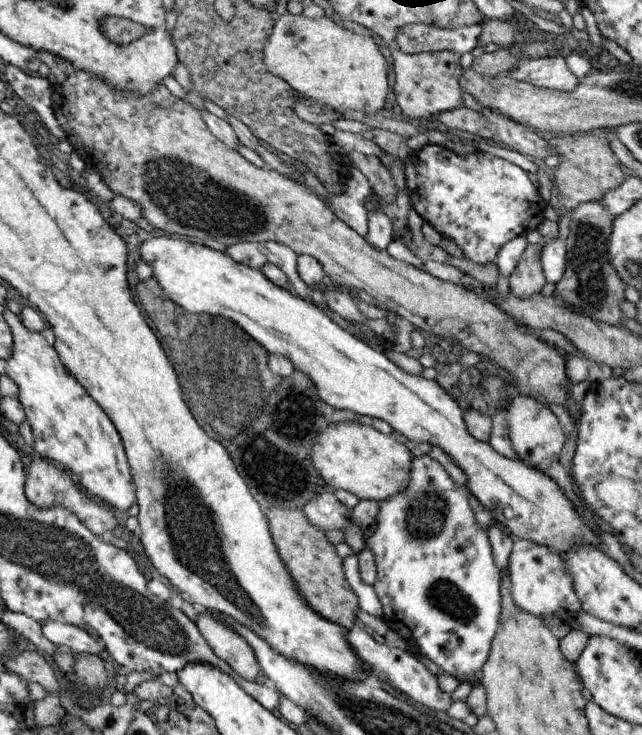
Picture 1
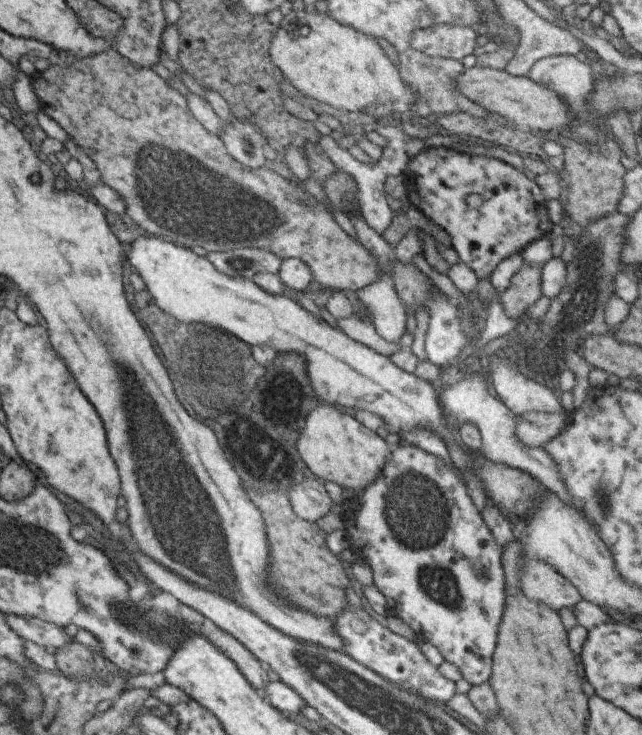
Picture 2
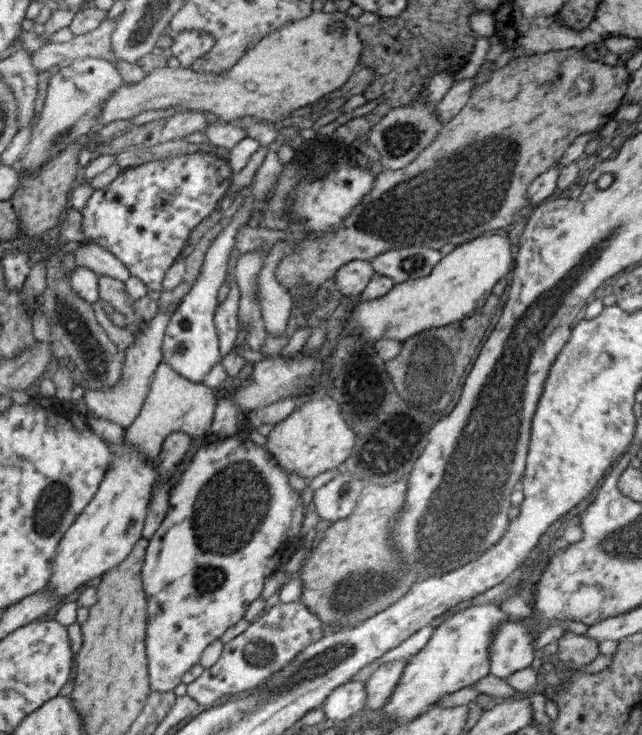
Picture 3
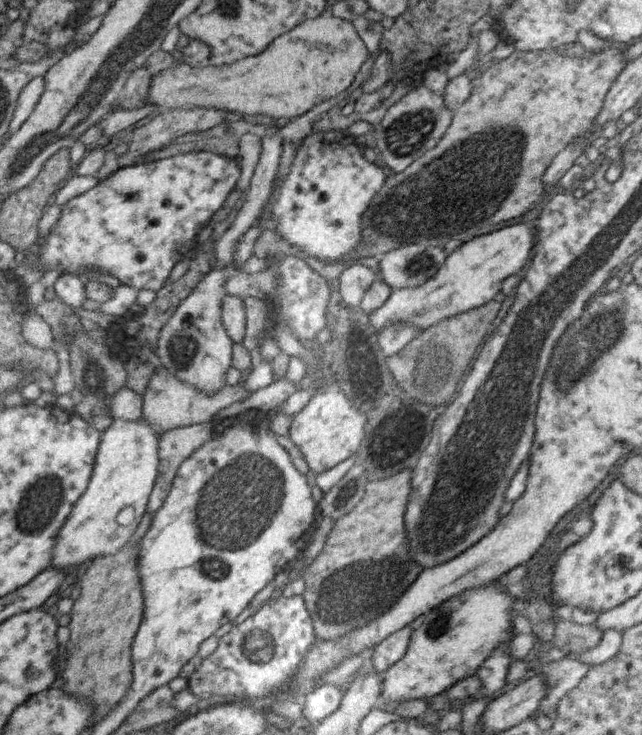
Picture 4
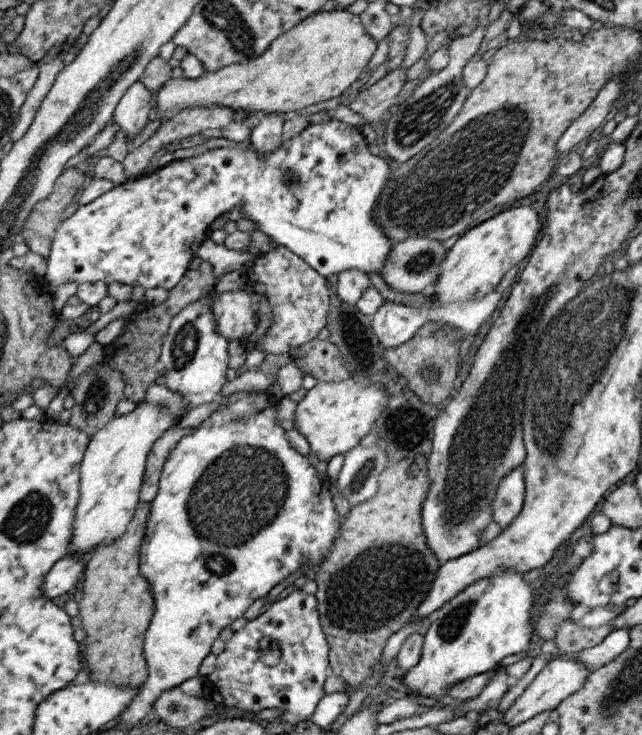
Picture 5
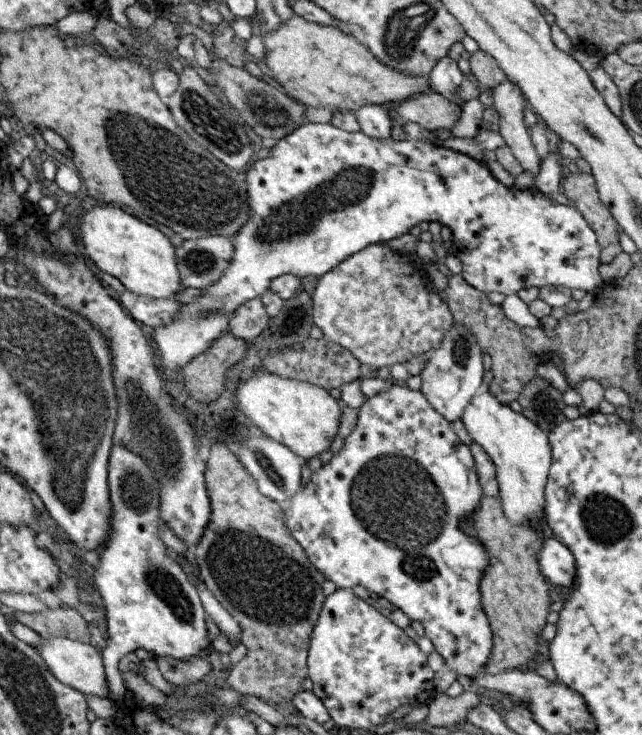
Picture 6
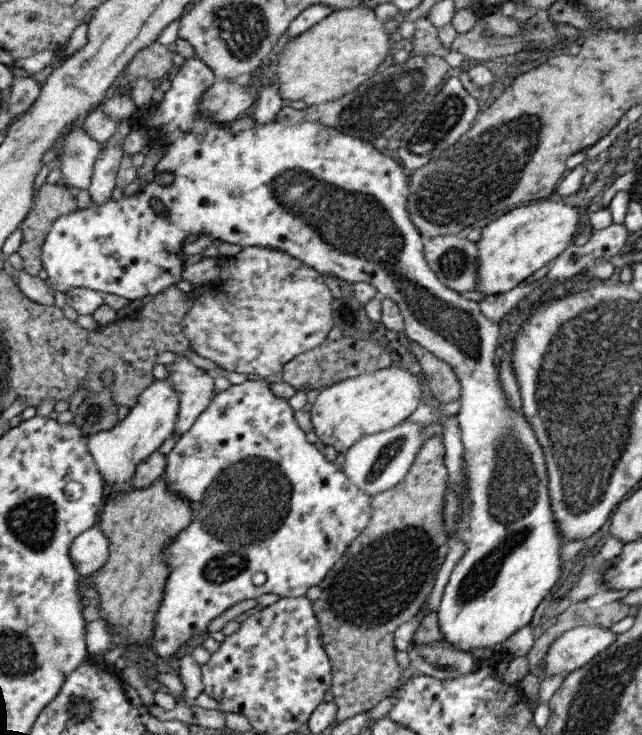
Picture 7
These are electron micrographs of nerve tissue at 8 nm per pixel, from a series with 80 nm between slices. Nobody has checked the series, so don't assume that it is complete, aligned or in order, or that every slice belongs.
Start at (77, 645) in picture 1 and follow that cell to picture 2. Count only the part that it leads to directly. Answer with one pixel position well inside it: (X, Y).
(48, 635)

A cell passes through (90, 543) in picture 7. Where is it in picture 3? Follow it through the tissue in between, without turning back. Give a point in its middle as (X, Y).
(31, 608)

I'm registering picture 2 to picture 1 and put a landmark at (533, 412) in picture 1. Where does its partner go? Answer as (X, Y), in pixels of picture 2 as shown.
(525, 411)

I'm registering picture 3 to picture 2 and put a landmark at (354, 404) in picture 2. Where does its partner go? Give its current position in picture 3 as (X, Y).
(289, 405)

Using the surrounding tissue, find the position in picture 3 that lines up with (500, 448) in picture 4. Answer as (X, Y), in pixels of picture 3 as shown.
(498, 455)

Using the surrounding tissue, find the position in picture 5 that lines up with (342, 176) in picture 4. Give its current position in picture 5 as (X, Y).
(340, 173)

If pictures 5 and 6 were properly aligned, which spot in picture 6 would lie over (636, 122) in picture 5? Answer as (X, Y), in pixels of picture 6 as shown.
(3, 134)

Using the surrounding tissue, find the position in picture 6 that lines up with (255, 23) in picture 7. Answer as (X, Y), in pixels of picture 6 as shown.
(385, 28)

